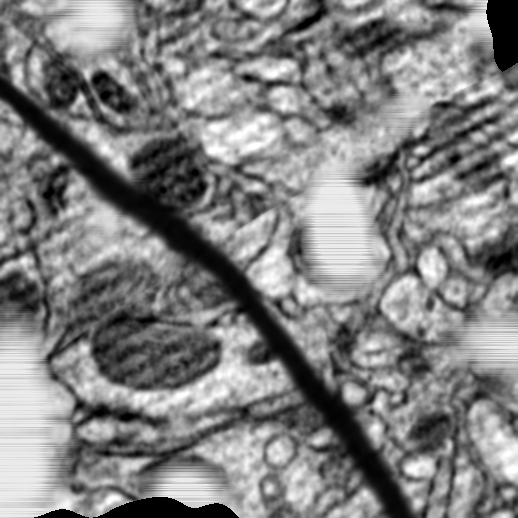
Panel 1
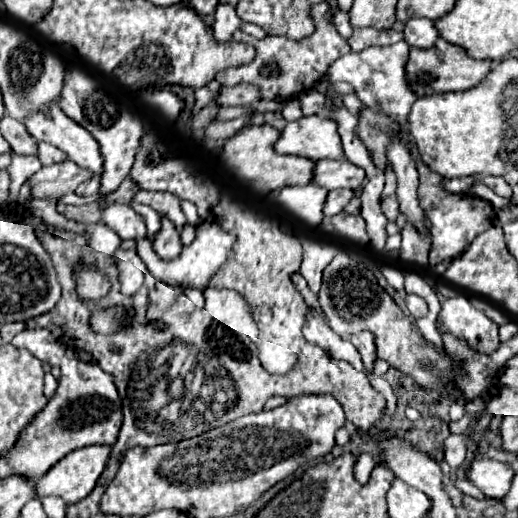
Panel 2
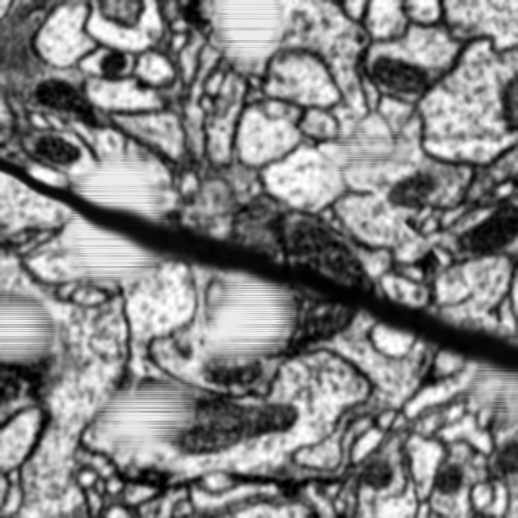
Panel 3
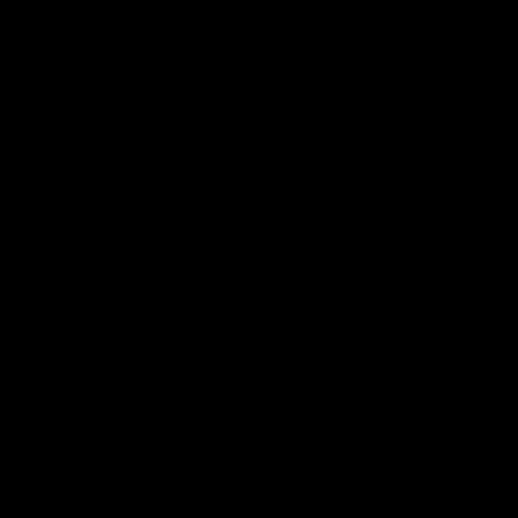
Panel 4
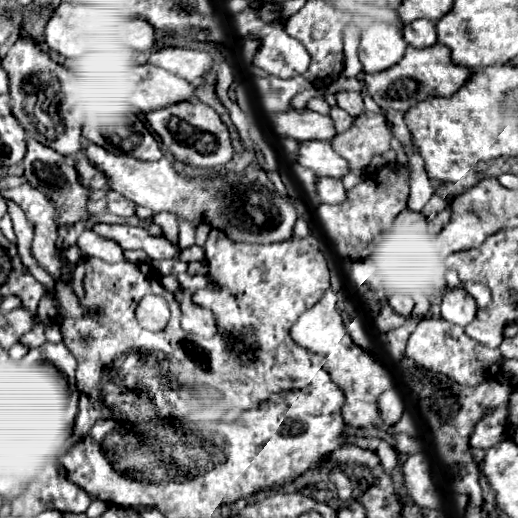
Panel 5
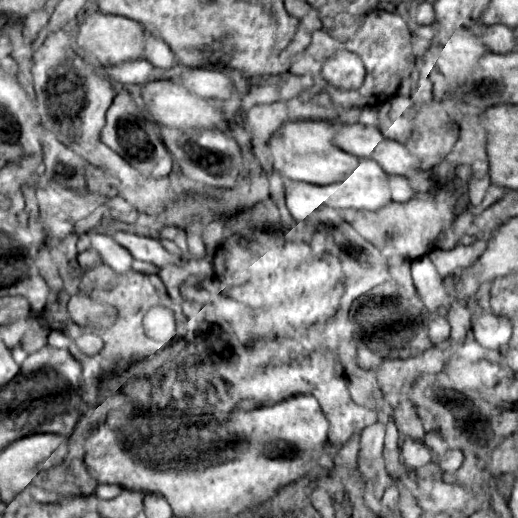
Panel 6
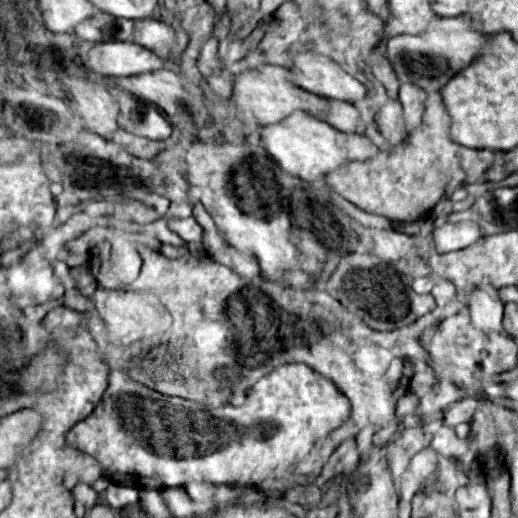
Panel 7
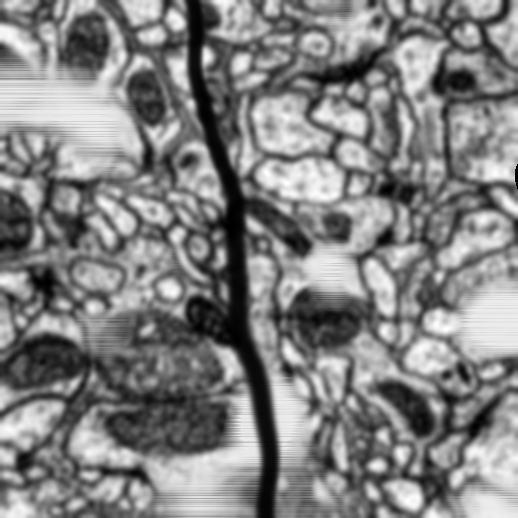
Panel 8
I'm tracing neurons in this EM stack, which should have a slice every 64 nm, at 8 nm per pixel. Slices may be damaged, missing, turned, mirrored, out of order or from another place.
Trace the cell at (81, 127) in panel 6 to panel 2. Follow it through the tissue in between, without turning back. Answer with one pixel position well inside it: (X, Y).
(31, 71)

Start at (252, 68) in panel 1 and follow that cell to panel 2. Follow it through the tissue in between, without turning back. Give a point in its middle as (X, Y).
(314, 137)

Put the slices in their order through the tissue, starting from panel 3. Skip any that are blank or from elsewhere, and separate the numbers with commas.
3, 7, 1, 5, 6, 8, 2

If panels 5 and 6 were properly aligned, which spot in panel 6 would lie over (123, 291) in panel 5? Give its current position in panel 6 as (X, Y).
(130, 300)

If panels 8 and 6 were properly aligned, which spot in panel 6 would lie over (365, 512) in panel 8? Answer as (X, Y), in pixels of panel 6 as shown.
(416, 517)

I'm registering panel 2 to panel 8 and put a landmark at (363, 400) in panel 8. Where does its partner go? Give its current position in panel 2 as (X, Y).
(397, 373)

